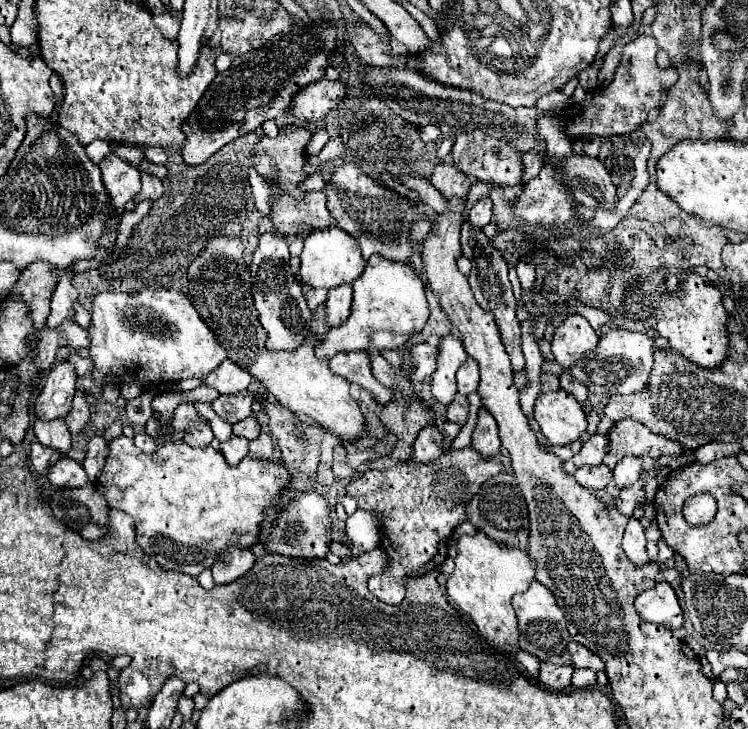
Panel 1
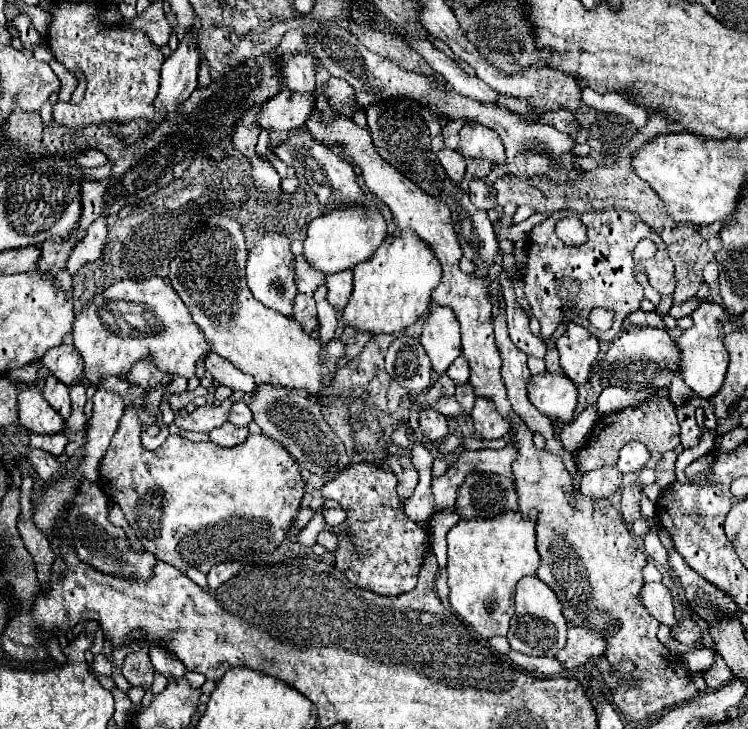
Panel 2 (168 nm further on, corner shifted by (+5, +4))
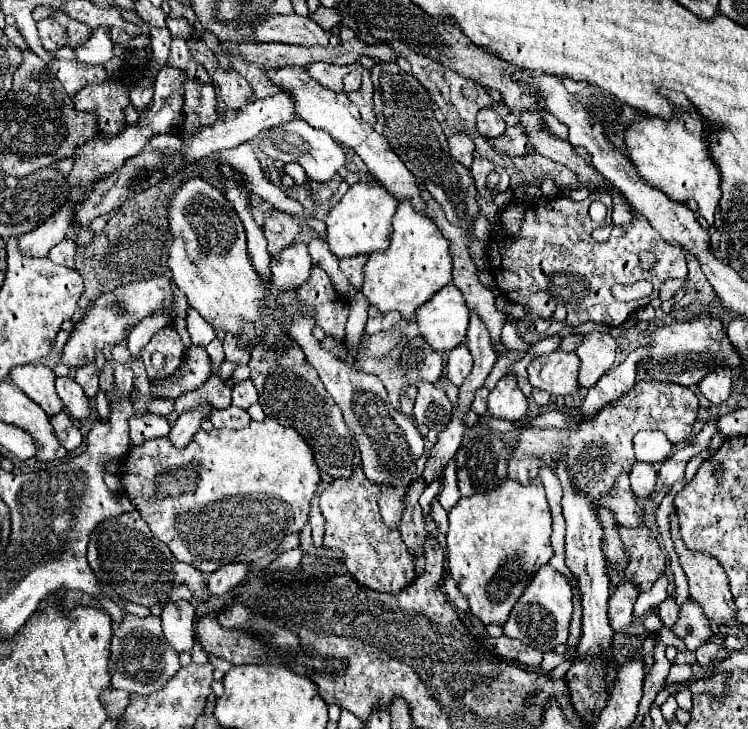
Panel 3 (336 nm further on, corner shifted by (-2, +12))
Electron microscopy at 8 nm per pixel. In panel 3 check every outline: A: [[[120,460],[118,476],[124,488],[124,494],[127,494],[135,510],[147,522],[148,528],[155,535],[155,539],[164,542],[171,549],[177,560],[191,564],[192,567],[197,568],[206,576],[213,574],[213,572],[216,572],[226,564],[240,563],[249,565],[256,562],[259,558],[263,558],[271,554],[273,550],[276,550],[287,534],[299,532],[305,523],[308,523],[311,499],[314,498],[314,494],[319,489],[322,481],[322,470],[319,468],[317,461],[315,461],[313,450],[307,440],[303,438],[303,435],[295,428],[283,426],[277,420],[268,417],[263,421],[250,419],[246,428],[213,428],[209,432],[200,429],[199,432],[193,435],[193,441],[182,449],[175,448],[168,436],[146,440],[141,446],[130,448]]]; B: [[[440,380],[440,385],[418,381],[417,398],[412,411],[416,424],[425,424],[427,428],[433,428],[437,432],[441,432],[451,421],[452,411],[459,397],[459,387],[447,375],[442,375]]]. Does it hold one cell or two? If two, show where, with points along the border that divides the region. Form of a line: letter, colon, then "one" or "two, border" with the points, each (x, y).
A: one
B: two, border (440, 384), (447, 396), (453, 407)

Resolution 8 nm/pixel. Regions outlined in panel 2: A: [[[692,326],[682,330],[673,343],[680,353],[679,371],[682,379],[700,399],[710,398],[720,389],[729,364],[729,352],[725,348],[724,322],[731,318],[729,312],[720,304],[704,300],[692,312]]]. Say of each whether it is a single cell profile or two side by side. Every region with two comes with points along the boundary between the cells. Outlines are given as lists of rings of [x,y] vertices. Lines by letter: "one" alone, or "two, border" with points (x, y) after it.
A: one

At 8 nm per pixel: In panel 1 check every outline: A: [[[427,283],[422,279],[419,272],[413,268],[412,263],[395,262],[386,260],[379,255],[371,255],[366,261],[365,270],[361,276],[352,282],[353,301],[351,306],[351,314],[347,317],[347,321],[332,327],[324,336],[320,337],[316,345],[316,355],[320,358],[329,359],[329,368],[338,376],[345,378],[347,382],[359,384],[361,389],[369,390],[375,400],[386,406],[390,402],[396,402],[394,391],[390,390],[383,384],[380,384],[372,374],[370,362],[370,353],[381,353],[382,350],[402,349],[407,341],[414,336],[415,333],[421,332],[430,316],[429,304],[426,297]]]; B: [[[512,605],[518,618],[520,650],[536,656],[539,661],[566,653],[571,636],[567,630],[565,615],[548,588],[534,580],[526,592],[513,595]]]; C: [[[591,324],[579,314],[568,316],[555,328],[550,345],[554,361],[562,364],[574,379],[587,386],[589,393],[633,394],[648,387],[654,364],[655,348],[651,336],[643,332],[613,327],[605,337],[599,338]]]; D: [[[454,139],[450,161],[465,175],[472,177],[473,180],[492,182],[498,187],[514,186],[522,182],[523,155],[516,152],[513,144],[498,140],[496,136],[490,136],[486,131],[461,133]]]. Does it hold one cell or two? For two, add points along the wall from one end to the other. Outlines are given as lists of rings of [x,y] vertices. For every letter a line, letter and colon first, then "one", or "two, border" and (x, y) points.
A: two, border (370, 352), (367, 350), (341, 351), (329, 359)
B: one
C: two, border (600, 338), (594, 350), (584, 354), (567, 369)
D: one

